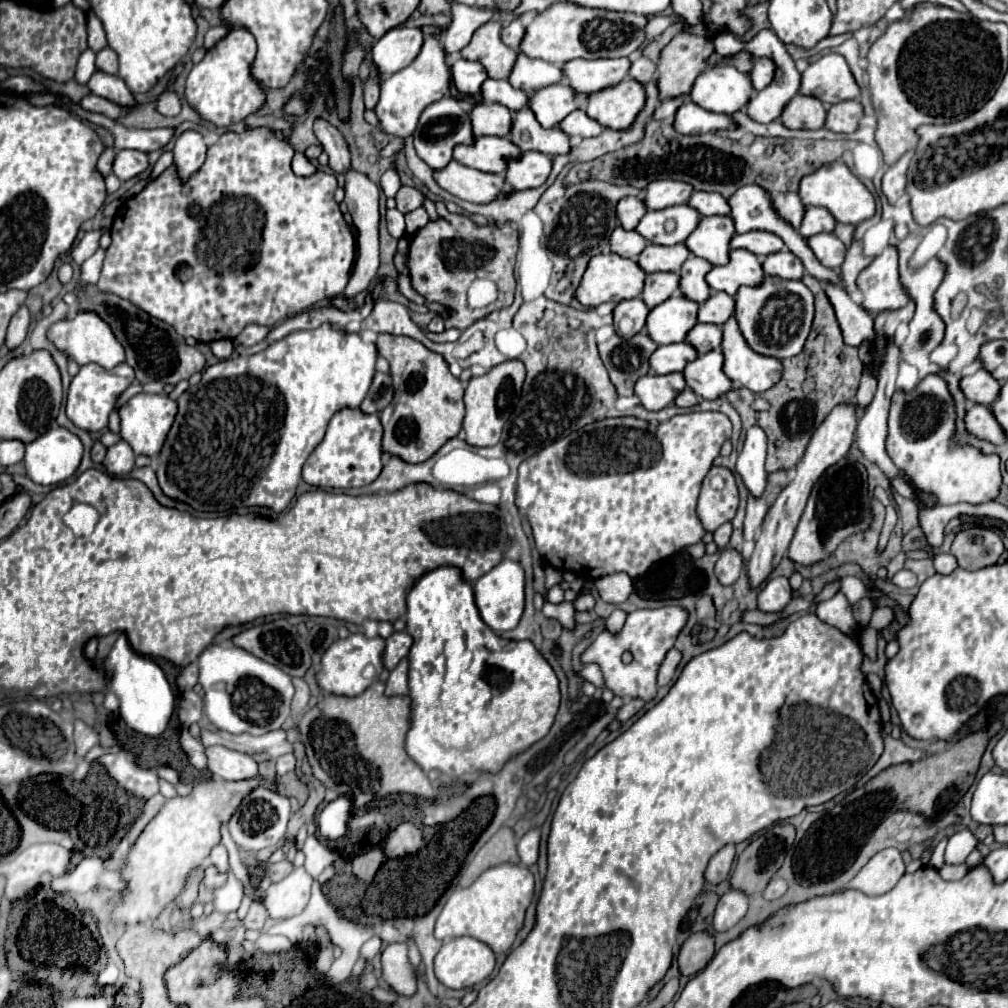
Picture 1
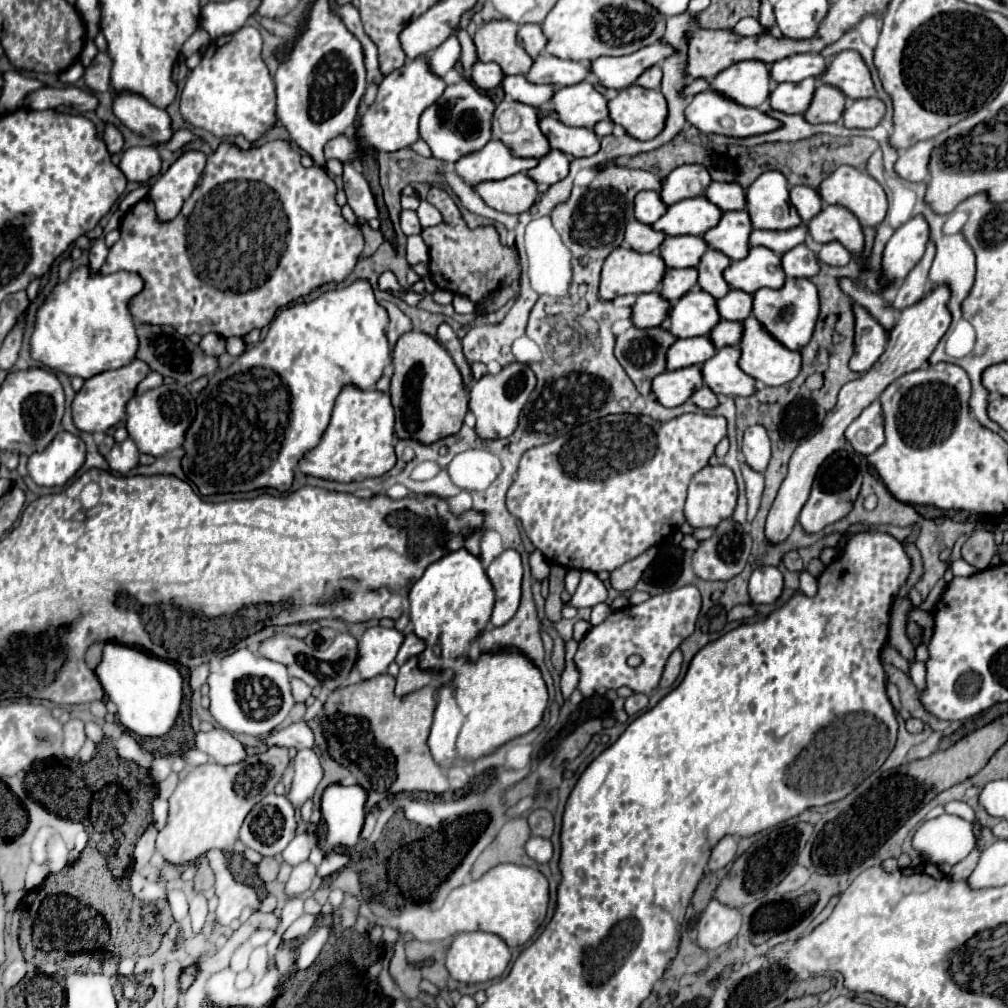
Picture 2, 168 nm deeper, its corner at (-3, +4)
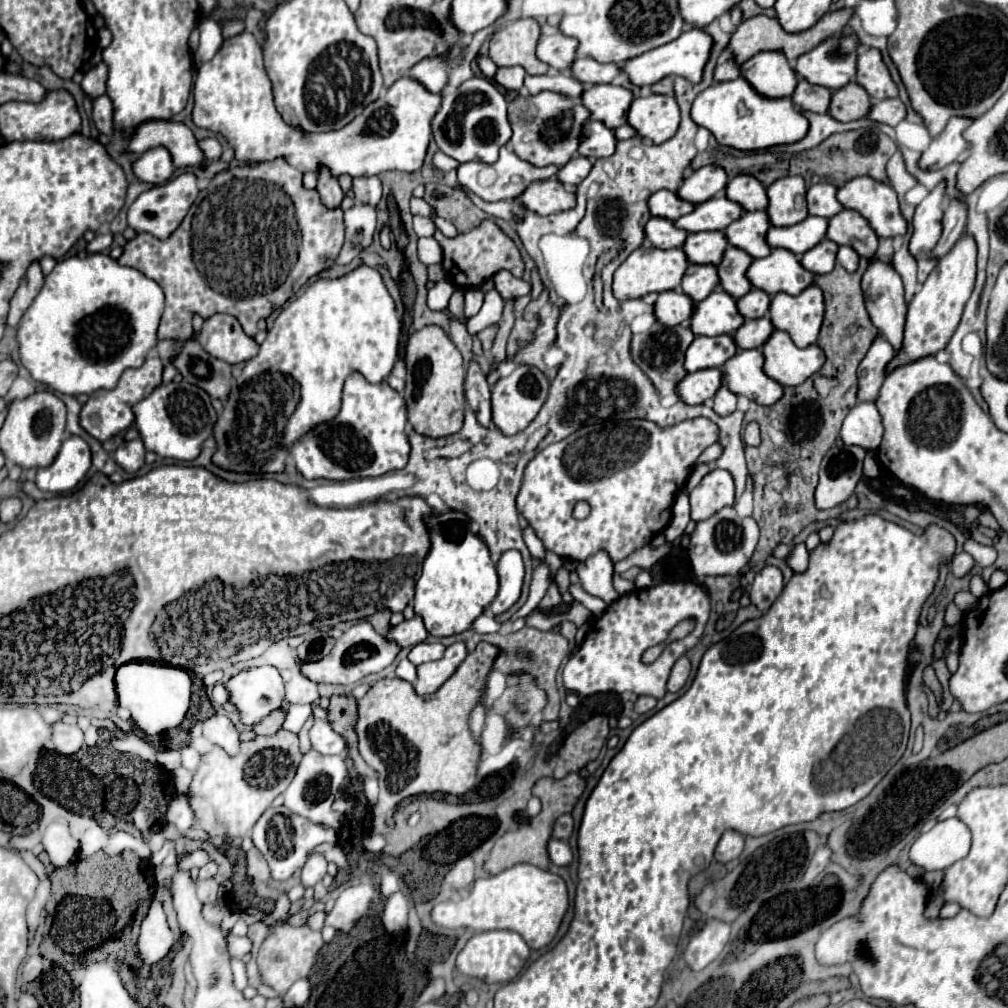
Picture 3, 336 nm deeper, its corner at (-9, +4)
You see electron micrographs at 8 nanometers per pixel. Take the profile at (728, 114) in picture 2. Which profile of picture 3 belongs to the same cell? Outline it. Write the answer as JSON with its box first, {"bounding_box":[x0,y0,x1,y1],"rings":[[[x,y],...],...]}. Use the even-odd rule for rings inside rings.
{"bounding_box":[692,79,808,151],"rings":[[[746,79],[724,81],[704,89],[692,103],[692,119],[696,125],[706,127],[720,145],[728,145],[742,151],[766,149],[772,145],[794,143],[802,139],[808,131],[806,117],[794,107],[790,99],[766,99],[758,95]],[[738,103],[744,105],[748,113],[740,113]]]}

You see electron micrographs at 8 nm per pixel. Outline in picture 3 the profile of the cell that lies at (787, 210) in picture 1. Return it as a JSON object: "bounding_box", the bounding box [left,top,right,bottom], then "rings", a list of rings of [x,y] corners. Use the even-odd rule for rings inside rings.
{"bounding_box":[806,183,844,219],"rings":[[[816,183],[808,187],[806,201],[808,201],[808,215],[818,215],[826,219],[834,217],[844,209],[836,199],[836,187],[830,183]]]}

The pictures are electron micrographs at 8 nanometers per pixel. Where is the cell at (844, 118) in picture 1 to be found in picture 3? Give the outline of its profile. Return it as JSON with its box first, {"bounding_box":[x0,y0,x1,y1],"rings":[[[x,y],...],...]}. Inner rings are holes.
{"bounding_box":[868,97,906,127],"rings":[[[898,97],[876,101],[868,111],[868,119],[876,123],[886,123],[892,127],[896,127],[904,117],[906,117],[906,107]]]}

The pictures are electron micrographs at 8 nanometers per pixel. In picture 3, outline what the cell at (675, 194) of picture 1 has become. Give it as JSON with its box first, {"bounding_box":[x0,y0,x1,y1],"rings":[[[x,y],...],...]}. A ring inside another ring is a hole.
{"bounding_box":[676,165,726,205],"rings":[[[706,165],[696,169],[690,177],[684,179],[684,183],[680,185],[680,189],[676,191],[680,199],[698,205],[704,203],[706,199],[714,197],[718,191],[722,191],[726,187],[726,173],[722,167],[718,165]]]}

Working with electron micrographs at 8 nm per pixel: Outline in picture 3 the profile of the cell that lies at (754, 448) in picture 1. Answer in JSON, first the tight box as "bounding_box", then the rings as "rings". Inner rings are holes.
{"bounding_box":[744,423,760,447],"rings":[[[748,423],[744,429],[744,443],[750,447],[758,447],[760,445],[760,429],[756,423]]]}

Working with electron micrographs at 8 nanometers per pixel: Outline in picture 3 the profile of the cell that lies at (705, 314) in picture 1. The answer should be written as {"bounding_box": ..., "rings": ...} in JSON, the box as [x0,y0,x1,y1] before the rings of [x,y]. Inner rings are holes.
{"bounding_box":[736,289,770,319],"rings":[[[750,289],[744,297],[736,299],[736,307],[744,319],[758,319],[768,313],[770,297],[760,289]]]}

